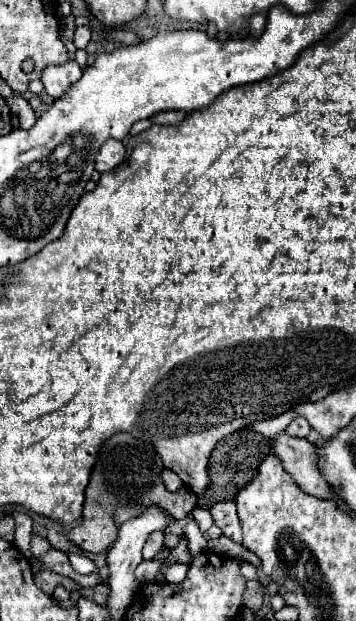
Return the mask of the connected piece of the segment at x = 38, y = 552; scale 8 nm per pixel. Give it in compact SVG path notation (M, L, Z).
M33 533L33 537L31 537L31 551L33 551L33 555L35 555L35 557L41 557L41 555L45 555L49 549L51 549L51 543L49 543L45 537Z

